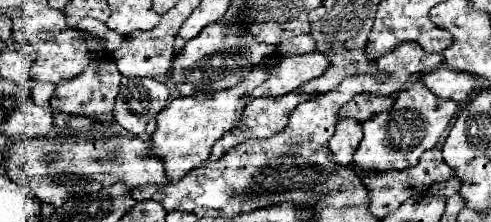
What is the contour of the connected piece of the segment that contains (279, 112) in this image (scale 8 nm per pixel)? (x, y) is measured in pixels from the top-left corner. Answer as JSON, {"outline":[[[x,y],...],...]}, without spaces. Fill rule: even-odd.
{"outline":[[[302,88],[292,90],[280,98],[256,98],[244,110],[244,118],[232,130],[234,138],[238,136],[240,142],[248,138],[272,138],[282,132],[288,124],[290,112],[304,100],[318,96],[318,92],[304,92]]]}

